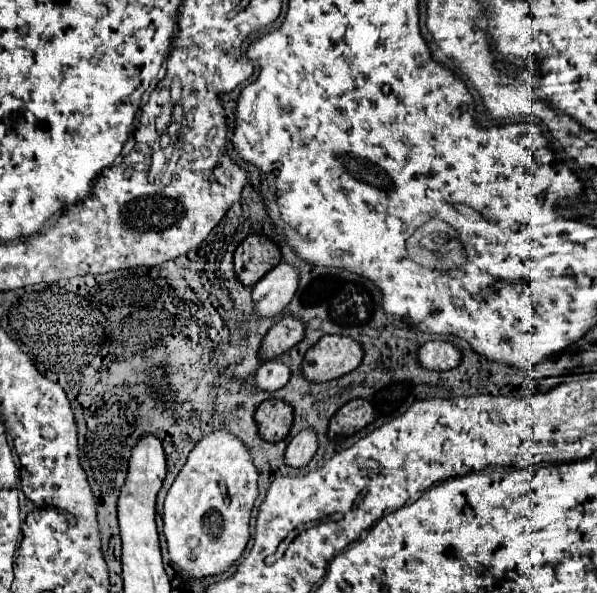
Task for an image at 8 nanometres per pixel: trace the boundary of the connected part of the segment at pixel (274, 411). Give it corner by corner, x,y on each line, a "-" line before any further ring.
268,399
264,401
256,411
256,423
260,429
260,435
266,441
282,441
292,425
294,409
286,401
280,399

